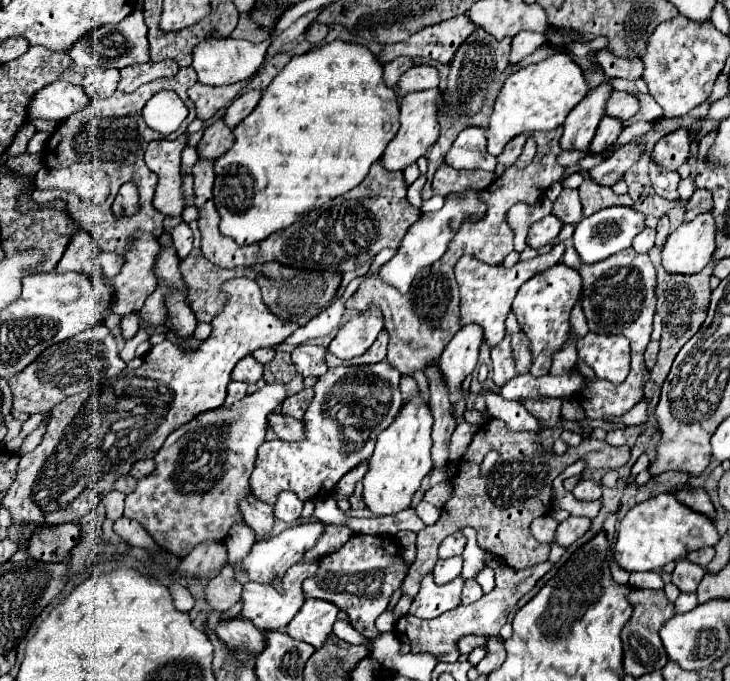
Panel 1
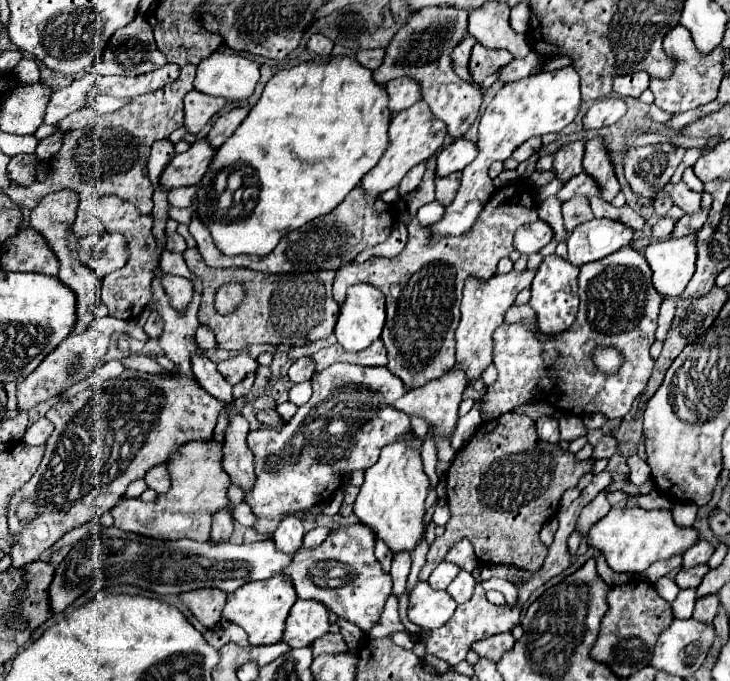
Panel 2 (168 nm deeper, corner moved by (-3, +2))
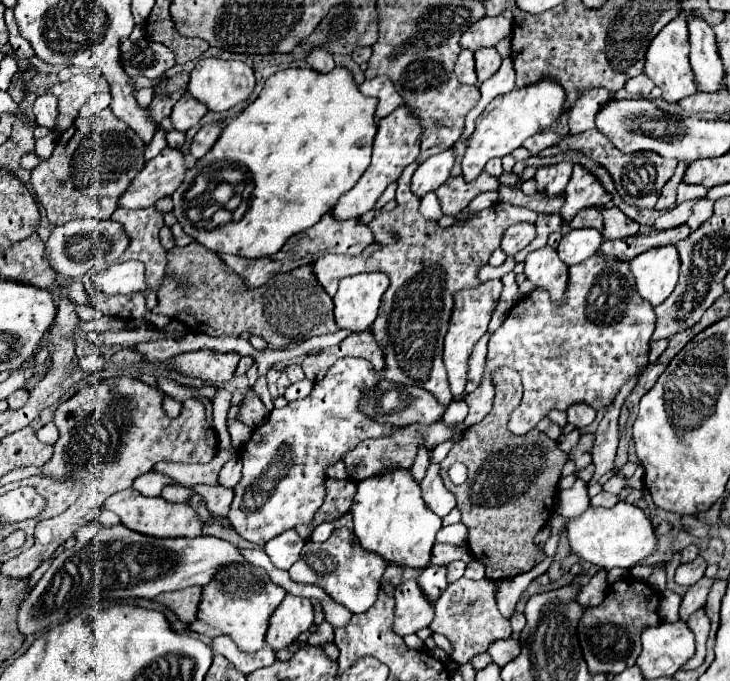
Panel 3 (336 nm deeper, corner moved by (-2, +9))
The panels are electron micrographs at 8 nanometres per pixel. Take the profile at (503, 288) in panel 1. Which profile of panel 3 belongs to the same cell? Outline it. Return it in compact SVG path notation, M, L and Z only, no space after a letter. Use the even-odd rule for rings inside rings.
M492 279L492 281L482 283L476 289L462 289L454 295L456 305L454 305L454 313L452 313L452 319L450 319L450 329L444 337L444 365L446 365L446 371L448 371L448 381L450 381L450 389L452 389L454 397L462 395L464 389L466 389L468 361L470 361L472 349L488 329L488 321L492 317L492 311L498 305L500 293L502 293L502 281Z

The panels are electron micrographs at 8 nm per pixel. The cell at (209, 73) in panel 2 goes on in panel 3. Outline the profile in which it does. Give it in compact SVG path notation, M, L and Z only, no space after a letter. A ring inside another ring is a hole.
M216 57L200 59L198 65L192 69L190 83L188 83L188 91L198 101L206 103L208 109L214 109L214 111L226 111L226 109L246 101L250 97L252 89L254 89L254 71L252 71L252 67L248 67L242 61L224 61L224 59L216 59Z

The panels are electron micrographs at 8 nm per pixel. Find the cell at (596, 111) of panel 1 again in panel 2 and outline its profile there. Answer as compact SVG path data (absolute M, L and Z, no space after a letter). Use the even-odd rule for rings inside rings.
M575 142L575 144L569 144L569 146L561 148L553 156L555 178L561 180L561 182L567 182L569 178L577 176L583 170L583 166L581 166L583 154L585 154L585 144L583 142Z

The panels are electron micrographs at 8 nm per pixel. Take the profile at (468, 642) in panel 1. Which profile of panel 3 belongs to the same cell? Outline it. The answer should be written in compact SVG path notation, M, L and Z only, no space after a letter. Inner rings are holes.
M502 639L502 641L494 641L488 647L488 655L492 657L492 661L496 665L506 665L512 657L517 657L520 653L520 642L516 639Z

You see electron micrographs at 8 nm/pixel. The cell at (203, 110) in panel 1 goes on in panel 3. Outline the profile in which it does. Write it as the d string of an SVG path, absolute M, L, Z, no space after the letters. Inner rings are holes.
M188 91L180 97L180 101L174 105L170 121L174 125L176 131L188 131L190 127L194 127L204 115L206 115L208 107L204 103L198 103Z

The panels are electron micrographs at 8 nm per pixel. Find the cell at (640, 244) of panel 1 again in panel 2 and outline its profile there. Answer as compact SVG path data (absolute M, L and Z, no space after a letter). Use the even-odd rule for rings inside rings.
M663 216L655 226L653 226L653 238L655 240L665 240L669 238L669 234L673 232L677 224L677 218L669 218L669 216Z

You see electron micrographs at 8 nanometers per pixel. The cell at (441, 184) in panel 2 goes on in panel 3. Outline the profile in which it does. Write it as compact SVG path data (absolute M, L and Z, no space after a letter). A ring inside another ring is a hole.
M482 173L478 175L478 179L466 183L462 179L462 175L458 177L450 177L444 185L440 185L434 193L438 195L438 201L442 205L444 215L458 215L462 209L466 209L466 205L484 191L498 191L500 183L498 177Z

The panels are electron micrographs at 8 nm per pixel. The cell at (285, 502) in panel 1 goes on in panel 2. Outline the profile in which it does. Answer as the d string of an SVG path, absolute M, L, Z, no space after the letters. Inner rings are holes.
M289 516L285 518L275 536L273 536L273 542L275 542L275 548L279 548L279 552L297 552L303 544L303 536L305 536L305 530L303 530L303 524L297 516Z

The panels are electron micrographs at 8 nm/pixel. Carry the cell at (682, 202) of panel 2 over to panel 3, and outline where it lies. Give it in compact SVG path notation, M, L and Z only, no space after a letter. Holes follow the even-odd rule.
M702 197L702 199L696 199L694 201L694 207L692 207L692 215L690 215L690 219L686 221L688 225L690 225L690 229L694 231L694 229L698 229L704 221L708 221L710 219L710 215L712 215L712 201L710 199L706 199L706 197Z

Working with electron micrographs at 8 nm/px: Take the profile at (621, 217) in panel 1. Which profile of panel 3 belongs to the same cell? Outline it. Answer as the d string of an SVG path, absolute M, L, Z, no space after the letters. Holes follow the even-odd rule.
M570 229L562 235L562 241L558 245L558 255L562 257L564 263L576 265L582 263L584 259L596 255L602 247L604 239L598 229Z

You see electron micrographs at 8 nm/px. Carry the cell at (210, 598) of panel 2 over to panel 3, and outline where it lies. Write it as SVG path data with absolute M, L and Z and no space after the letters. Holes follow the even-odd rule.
M188 587L180 591L170 591L154 597L154 601L170 607L184 623L194 623L198 617L198 607L202 601L202 587Z

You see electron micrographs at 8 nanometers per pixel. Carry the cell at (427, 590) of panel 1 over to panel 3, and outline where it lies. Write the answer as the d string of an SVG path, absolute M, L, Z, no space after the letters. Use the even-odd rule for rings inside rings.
M416 579L400 583L396 589L396 609L394 609L394 631L398 635L416 633L428 627L434 619L434 603L418 587Z

